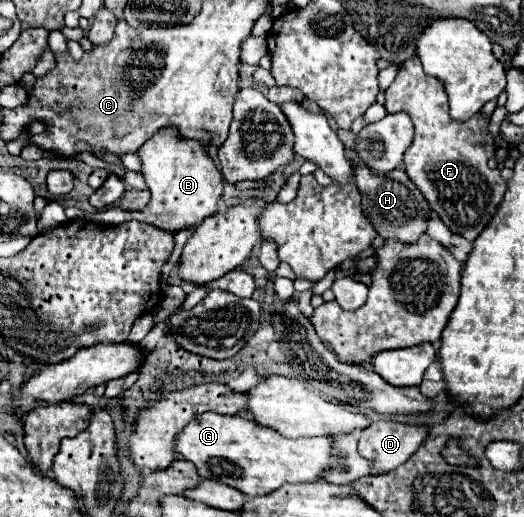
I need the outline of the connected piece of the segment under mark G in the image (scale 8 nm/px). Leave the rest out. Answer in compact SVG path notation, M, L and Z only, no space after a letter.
M208 411L196 415L176 435L174 449L180 457L196 465L202 479L218 479L250 497L256 497L272 493L284 483L308 483L318 479L328 463L332 441L323 436L286 439L274 429L256 425L252 419Z

